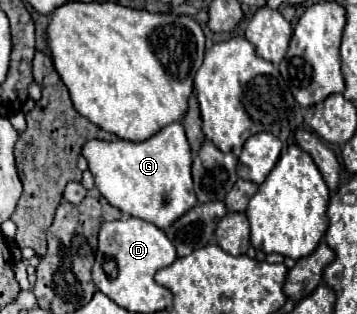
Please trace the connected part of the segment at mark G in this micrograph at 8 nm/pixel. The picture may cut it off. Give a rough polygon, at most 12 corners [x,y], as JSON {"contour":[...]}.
{"contour":[[181,121],[81,155],[113,207],[167,229],[197,203]]}

